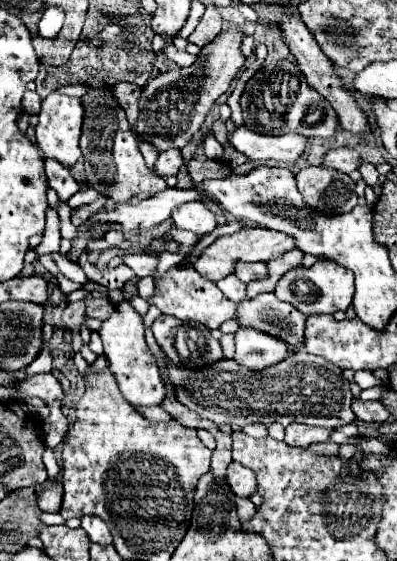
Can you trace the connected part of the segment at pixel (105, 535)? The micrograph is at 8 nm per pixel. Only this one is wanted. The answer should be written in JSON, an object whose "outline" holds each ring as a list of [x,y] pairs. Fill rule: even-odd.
{"outline":[[[85,515],[85,517],[81,519],[81,527],[83,527],[85,533],[89,535],[91,543],[99,543],[99,545],[109,545],[109,543],[113,543],[107,525],[105,525],[99,517],[95,517],[95,515]]]}

